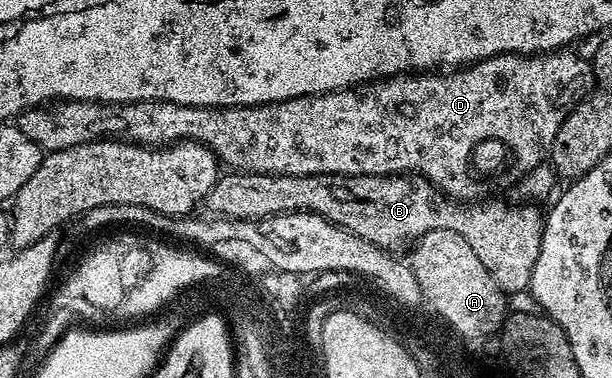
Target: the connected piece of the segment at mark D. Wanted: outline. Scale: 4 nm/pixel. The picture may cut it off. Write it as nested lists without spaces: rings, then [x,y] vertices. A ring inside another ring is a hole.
[[[564,47],[558,51],[549,53],[497,53],[493,57],[486,57],[484,61],[477,61],[474,65],[460,67],[454,71],[416,71],[369,81],[361,85],[356,85],[350,89],[336,89],[334,93],[324,93],[313,97],[294,97],[288,101],[274,101],[268,105],[233,105],[230,107],[208,107],[205,105],[182,105],[181,103],[169,103],[168,101],[125,101],[122,103],[100,103],[97,101],[60,101],[58,103],[48,104],[46,107],[32,107],[24,109],[17,118],[17,124],[33,143],[37,143],[40,149],[47,153],[56,153],[65,147],[77,147],[81,143],[90,141],[101,141],[104,139],[122,139],[131,141],[134,145],[149,145],[152,147],[162,147],[164,145],[174,145],[176,141],[199,141],[206,145],[220,162],[228,170],[238,171],[240,173],[271,173],[275,177],[304,177],[305,175],[345,175],[346,177],[360,177],[361,175],[377,175],[378,177],[394,177],[396,175],[418,175],[423,177],[430,185],[435,186],[440,193],[444,191],[469,191],[469,181],[459,181],[461,175],[465,179],[465,169],[467,169],[467,153],[471,151],[473,145],[487,143],[501,139],[505,147],[499,147],[499,159],[501,163],[509,163],[507,169],[503,171],[505,165],[491,165],[493,173],[520,173],[525,176],[529,171],[540,168],[548,156],[553,139],[565,123],[565,119],[571,113],[571,110],[584,100],[596,88],[595,70],[592,62],[583,57],[578,57],[575,53],[570,53],[570,48]]]

